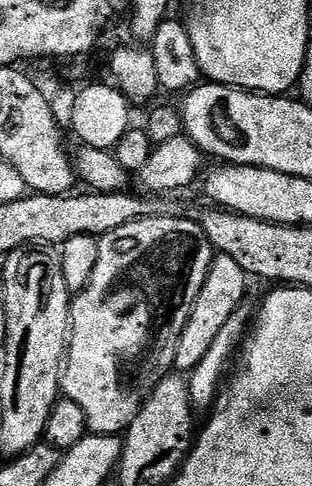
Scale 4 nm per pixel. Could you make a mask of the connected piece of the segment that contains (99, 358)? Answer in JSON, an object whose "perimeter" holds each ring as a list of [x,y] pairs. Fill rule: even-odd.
{"perimeter":[[[145,217],[136,223],[128,223],[124,227],[116,227],[116,231],[106,233],[100,238],[100,256],[96,258],[96,271],[92,271],[92,279],[88,287],[84,287],[70,302],[70,335],[68,352],[64,358],[64,368],[60,374],[60,389],[65,397],[72,399],[84,411],[86,427],[94,435],[118,435],[125,431],[142,410],[142,404],[152,395],[152,391],[165,377],[171,376],[176,359],[176,347],[180,343],[180,335],[184,331],[184,323],[188,323],[188,315],[192,315],[192,303],[196,303],[196,295],[200,295],[200,287],[204,287],[204,279],[208,279],[208,271],[214,262],[216,252],[214,244],[204,235],[197,220],[180,217]]]}

